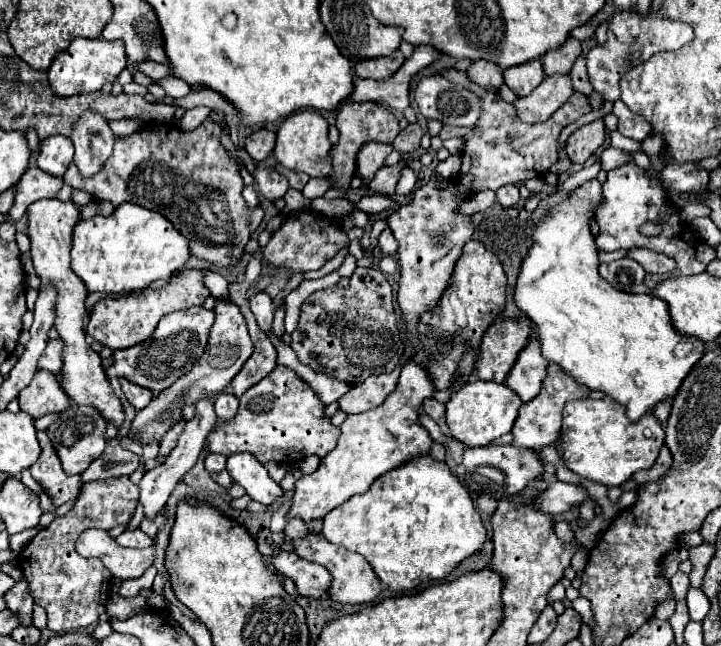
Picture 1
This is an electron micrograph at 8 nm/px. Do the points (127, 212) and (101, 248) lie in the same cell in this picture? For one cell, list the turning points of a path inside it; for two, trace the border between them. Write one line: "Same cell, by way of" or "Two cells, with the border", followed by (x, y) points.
Same cell, by way of (112, 247)

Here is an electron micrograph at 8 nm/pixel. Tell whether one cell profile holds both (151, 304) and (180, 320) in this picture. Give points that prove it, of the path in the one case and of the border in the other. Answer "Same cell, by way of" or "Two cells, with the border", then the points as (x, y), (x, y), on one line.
Two cells, with the border (120, 349), (132, 347), (132, 345), (137, 345), (149, 339), (156, 330), (158, 323), (162, 320), (162, 317), (168, 315), (168, 313), (202, 306)

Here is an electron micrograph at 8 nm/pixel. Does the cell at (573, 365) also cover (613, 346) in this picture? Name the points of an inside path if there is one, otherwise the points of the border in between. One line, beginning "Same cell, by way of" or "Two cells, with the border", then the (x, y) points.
Same cell, by way of (593, 366)

